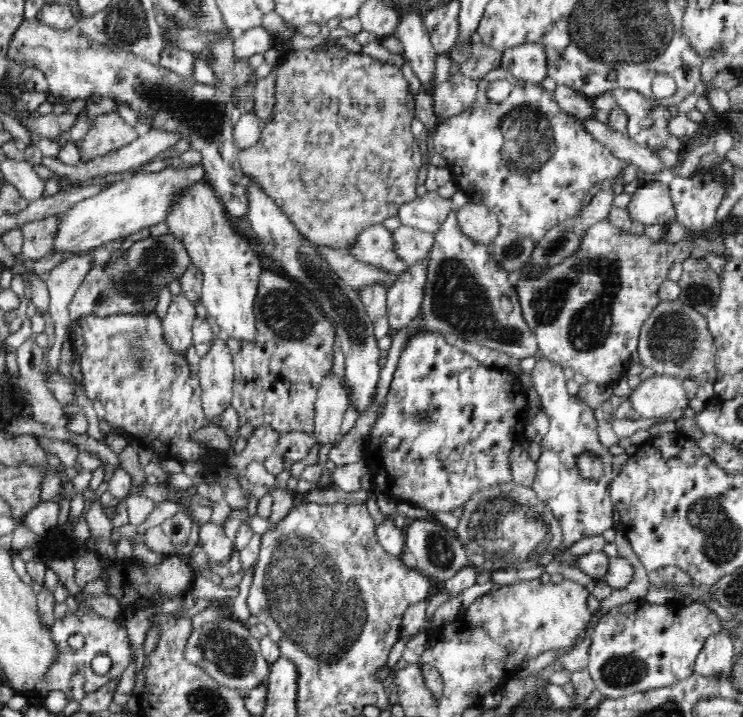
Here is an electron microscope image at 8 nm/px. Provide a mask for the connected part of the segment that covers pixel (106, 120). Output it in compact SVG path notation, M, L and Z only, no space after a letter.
M118 112L98 114L93 120L94 124L90 126L84 140L80 144L76 143L82 163L88 163L117 149L128 147L139 138L135 128L128 126Z

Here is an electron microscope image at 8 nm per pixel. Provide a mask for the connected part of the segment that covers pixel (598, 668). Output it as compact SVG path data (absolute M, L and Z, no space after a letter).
M640 599L636 600L636 602L616 606L616 608L612 608L608 613L604 614L602 618L600 618L596 628L594 628L594 632L591 635L592 644L590 644L589 648L587 671L590 673L590 676L593 678L593 681L597 686L598 692L602 694L604 699L616 699L622 696L635 694L636 692L647 692L651 689L665 688L667 685L678 682L678 680L692 676L692 673L695 672L695 660L698 654L700 654L703 645L706 643L707 638L714 634L726 632L721 628L720 622L721 619L716 612L712 612L710 608L707 608L704 604L698 602L683 604L680 600L675 599L669 604L650 604L645 599Z

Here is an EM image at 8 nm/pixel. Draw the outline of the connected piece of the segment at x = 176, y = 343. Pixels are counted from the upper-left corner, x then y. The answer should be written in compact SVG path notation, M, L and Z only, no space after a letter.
M181 292L172 296L162 324L163 335L174 352L186 353L193 343L192 324L197 317L194 307Z

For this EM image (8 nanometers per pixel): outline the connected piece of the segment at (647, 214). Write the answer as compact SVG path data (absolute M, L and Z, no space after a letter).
M660 181L639 186L631 196L627 210L630 218L644 227L659 224L667 229L677 222L669 187Z

